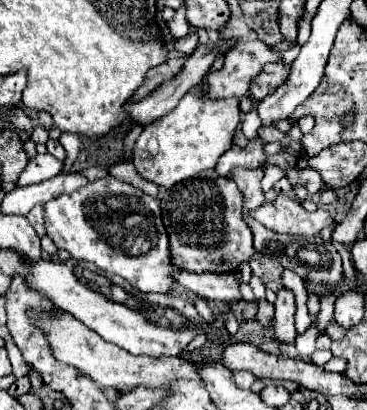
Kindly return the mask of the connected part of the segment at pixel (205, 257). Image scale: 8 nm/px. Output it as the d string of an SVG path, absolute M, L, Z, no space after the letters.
M214 169L168 189L160 199L160 207L170 235L172 259L184 271L236 273L242 265L242 256L248 263L255 253L253 235L242 221L242 193L230 177L220 177Z

